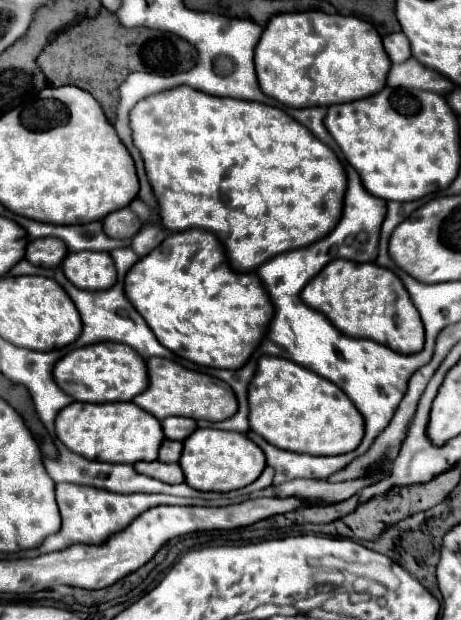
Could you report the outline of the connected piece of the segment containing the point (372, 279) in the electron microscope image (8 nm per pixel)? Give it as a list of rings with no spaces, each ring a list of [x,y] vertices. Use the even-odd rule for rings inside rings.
[[[349,259],[331,261],[305,289],[301,299],[311,309],[329,317],[329,321],[351,337],[365,337],[391,347],[397,353],[411,355],[423,349],[425,333],[419,323],[417,311],[407,301],[407,311],[401,311],[399,297],[409,297],[401,279],[375,263],[355,263]]]

